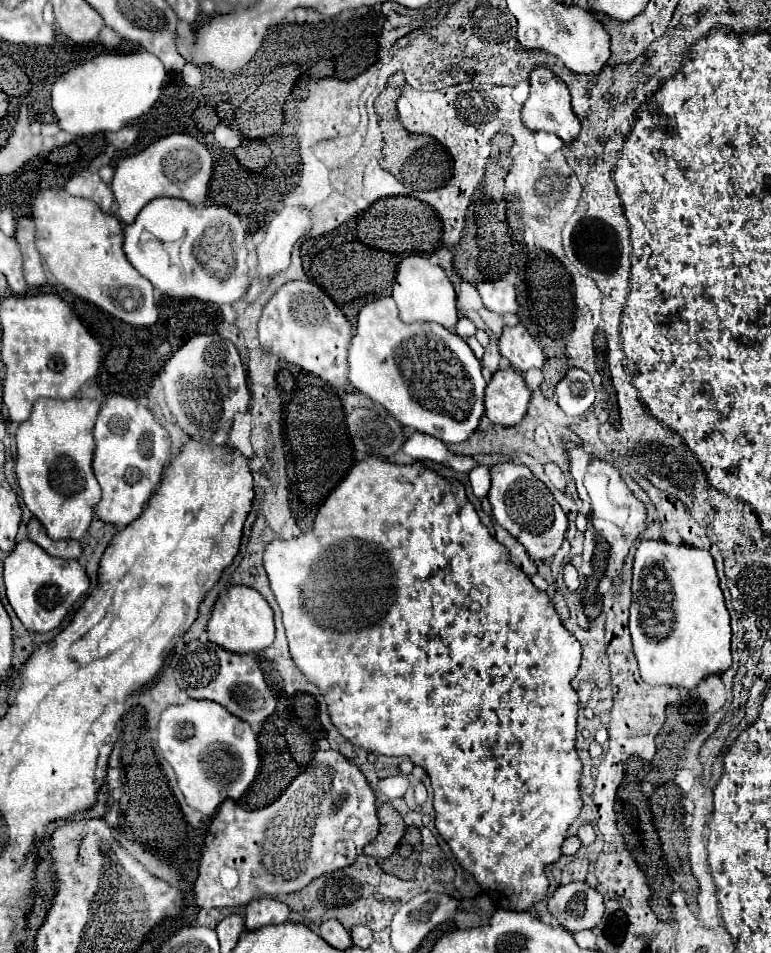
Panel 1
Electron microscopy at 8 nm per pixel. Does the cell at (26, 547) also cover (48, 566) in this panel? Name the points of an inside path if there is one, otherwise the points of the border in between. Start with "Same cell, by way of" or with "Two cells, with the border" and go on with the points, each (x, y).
Same cell, by way of (47, 565)

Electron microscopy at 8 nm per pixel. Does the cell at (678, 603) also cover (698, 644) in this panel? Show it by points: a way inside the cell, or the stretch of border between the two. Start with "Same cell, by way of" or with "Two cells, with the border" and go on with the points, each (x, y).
Same cell, by way of (686, 624)

